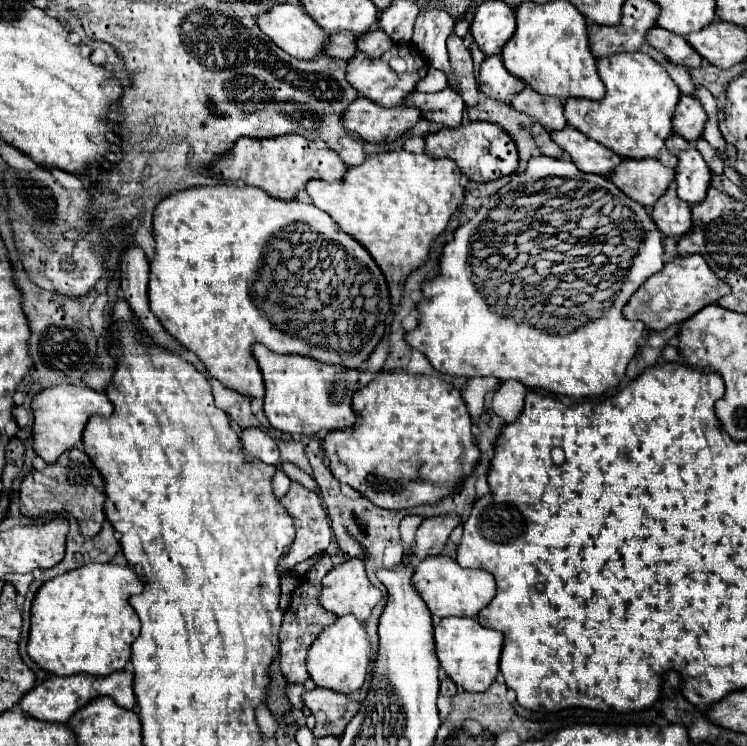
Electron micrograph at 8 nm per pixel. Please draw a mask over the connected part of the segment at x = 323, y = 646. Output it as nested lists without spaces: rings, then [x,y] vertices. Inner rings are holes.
[[[347,614],[343,618],[337,618],[335,624],[327,626],[321,636],[313,642],[307,656],[307,668],[309,676],[317,686],[339,690],[343,694],[351,694],[359,690],[367,678],[367,666],[371,662],[371,642],[363,628],[363,624]]]

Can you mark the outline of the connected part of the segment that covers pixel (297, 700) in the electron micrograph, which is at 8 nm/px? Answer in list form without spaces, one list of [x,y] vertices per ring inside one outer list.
[[[287,686],[287,698],[291,700],[291,704],[295,706],[295,708],[303,708],[303,692],[307,692],[303,686],[297,686],[297,688],[291,688],[291,686]]]

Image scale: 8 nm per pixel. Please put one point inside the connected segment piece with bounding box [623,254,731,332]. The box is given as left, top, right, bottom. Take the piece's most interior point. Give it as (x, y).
(687, 282)

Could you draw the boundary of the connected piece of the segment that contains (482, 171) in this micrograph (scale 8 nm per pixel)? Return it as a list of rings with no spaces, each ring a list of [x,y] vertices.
[[[469,122],[461,124],[459,128],[441,128],[435,134],[429,134],[425,138],[425,154],[435,158],[451,158],[459,166],[463,174],[469,176],[469,180],[475,182],[491,182],[501,176],[513,174],[519,166],[519,152],[513,142],[513,138],[499,126],[491,122]]]

